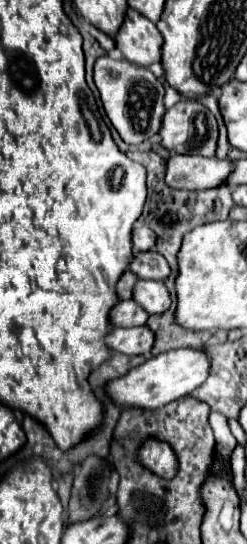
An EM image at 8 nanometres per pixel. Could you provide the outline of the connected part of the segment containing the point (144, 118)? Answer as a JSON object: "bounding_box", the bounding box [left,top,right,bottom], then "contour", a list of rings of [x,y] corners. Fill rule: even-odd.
{"bounding_box":[95,56,165,146],"contour":[[[101,56],[95,62],[95,86],[101,94],[107,118],[111,120],[125,144],[137,146],[159,132],[161,116],[165,114],[165,88],[149,68],[135,66],[127,60],[113,60],[109,56]]]}

